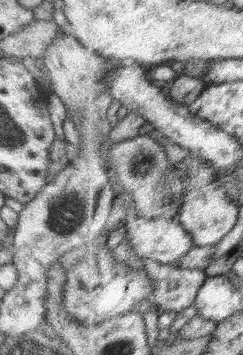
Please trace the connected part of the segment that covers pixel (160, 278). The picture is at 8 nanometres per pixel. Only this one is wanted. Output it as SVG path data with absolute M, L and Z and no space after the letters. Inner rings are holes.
M149 260L145 268L157 287L151 302L161 313L180 313L196 305L199 292L209 278L205 270L187 269L185 266L163 264L157 260Z

